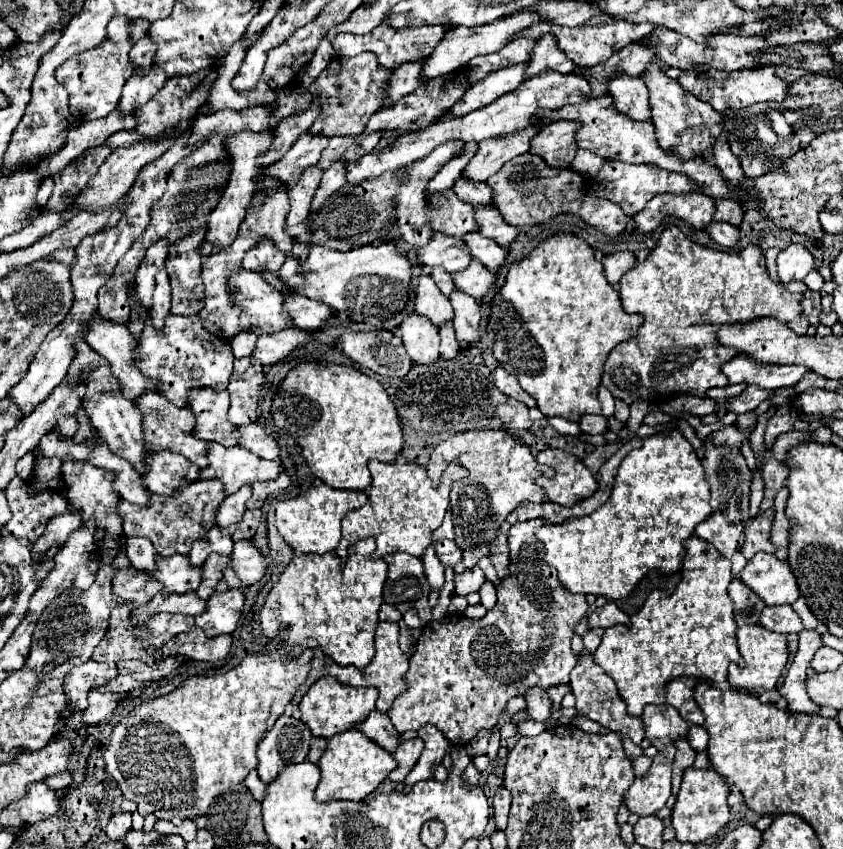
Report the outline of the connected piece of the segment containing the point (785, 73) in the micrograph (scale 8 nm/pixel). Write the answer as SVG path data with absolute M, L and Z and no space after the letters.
M778 64L776 66L776 74L780 74L780 78L784 78L786 82L796 82L796 80L800 80L804 74L810 74L808 70L804 70L804 68L794 68L794 66L786 66L786 64Z

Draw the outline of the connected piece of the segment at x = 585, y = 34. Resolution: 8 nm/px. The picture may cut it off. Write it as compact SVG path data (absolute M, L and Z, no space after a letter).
M598 14L596 18L590 18L588 22L580 24L580 26L556 26L556 24L548 24L548 22L536 22L536 26L528 26L524 28L520 34L516 34L514 38L530 38L530 40L540 40L542 34L556 34L556 42L560 46L560 50L564 50L564 54L578 66L594 66L598 62L604 62L612 56L614 50L620 50L624 46L628 46L628 42L636 42L640 38L644 38L646 34L650 34L654 28L654 24L646 22L646 24L632 24L632 22L624 22L624 20L616 20L616 18L608 18L606 14Z

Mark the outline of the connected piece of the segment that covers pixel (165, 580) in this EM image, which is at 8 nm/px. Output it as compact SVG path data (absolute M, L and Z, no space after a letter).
M174 554L170 558L158 558L156 564L158 570L152 572L152 576L164 584L166 592L186 594L198 590L202 582L202 572L200 568L190 564L188 556Z

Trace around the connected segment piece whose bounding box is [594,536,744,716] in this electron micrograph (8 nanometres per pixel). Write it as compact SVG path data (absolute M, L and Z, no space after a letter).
M692 536L684 542L686 558L682 562L682 580L676 590L668 596L662 590L654 590L644 608L632 616L630 626L612 626L604 632L604 638L594 652L594 662L616 682L620 698L626 702L626 710L630 716L642 716L646 704L664 704L660 702L660 694L664 694L666 684L682 678L682 676L698 676L710 682L724 682L730 662L744 666L744 660L736 648L736 622L734 622L734 606L728 596L728 584L732 580L730 568L732 562L714 550L712 544L702 542Z

